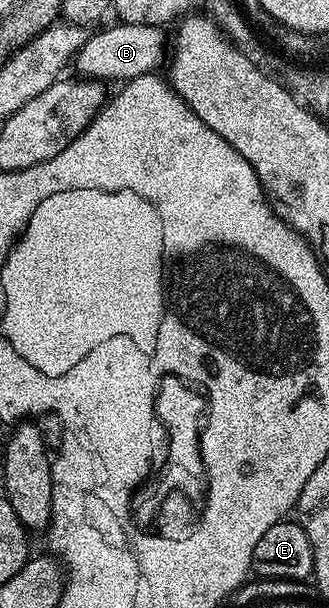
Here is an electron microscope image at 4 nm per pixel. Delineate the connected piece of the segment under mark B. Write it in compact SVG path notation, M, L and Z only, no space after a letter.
M120 22L115 25L105 25L100 28L105 28L105 30L97 29L89 33L87 40L75 56L75 73L86 78L95 78L97 82L105 84L111 84L111 82L123 84L143 74L159 71L160 61L162 61L162 66L166 58L166 42L164 46L163 34L165 31L159 26L147 26L146 24Z

